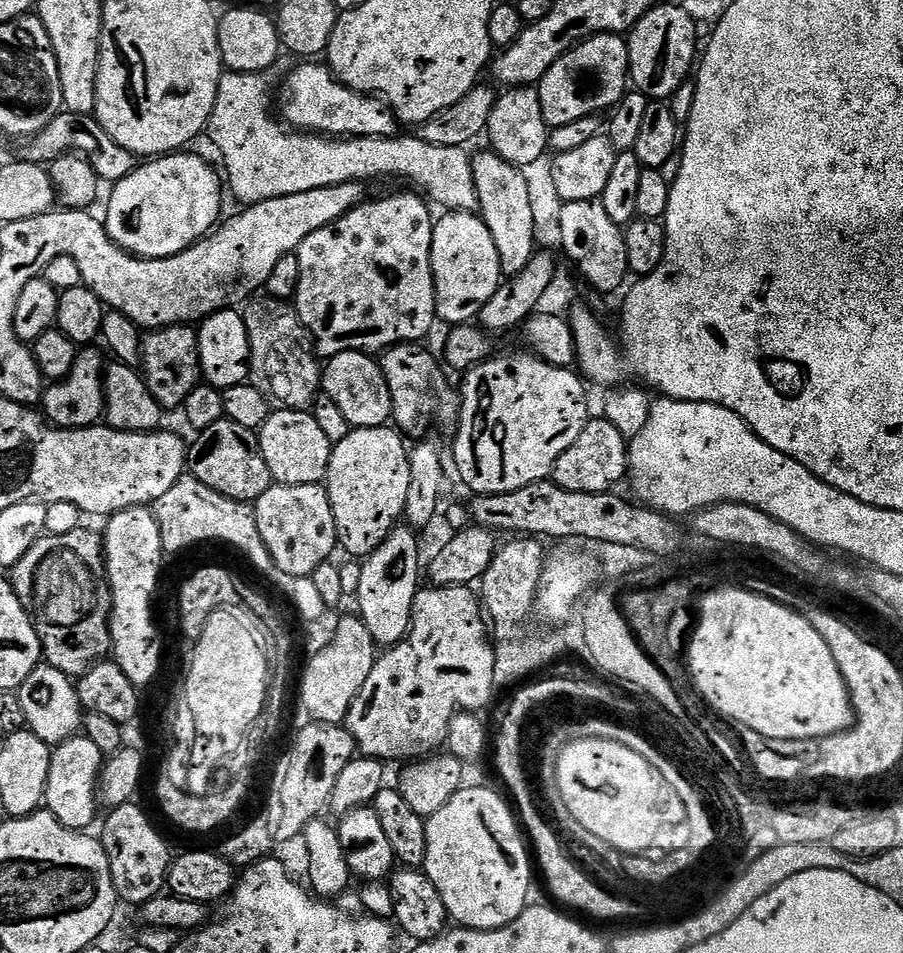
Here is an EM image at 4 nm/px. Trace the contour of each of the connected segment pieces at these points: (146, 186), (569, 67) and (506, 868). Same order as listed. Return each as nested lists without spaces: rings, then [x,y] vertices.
[[[181,150],[175,154],[149,159],[141,163],[126,178],[111,185],[112,197],[108,200],[108,213],[102,216],[102,223],[108,237],[122,251],[130,252],[145,260],[165,260],[167,256],[185,252],[191,244],[203,240],[217,227],[221,219],[220,207],[224,204],[225,192],[221,173],[217,169],[216,173],[202,157],[191,156],[190,153],[191,151]]]
[[[603,32],[601,36],[581,40],[575,48],[562,54],[540,80],[538,91],[544,121],[553,129],[578,122],[578,118],[600,116],[615,108],[629,88],[627,39],[620,34]]]
[[[460,787],[454,798],[442,806],[442,810],[427,817],[426,858],[422,870],[434,882],[449,917],[459,927],[478,930],[505,928],[529,907],[528,891],[532,888],[534,860],[526,840],[524,845],[524,840],[520,837],[522,828],[510,804],[508,809],[507,802],[492,788],[468,787]]]

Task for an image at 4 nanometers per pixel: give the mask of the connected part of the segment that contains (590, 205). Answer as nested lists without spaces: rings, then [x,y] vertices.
[[[600,199],[582,202],[564,202],[561,206],[562,252],[572,259],[572,264],[584,275],[584,280],[600,292],[616,292],[625,287],[624,279],[630,273],[626,262],[626,242],[621,225],[615,224],[606,214]]]

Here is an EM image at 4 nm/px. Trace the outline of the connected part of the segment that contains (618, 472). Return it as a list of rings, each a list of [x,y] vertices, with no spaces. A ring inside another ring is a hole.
[[[603,418],[589,419],[587,426],[574,438],[567,450],[562,450],[558,462],[552,468],[551,481],[562,490],[574,490],[574,494],[598,494],[613,491],[620,479],[629,475],[629,441],[614,425]]]

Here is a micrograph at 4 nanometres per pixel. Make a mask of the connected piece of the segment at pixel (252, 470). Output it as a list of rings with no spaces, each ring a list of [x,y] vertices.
[[[225,418],[214,422],[214,426],[210,426],[195,438],[197,440],[191,441],[188,450],[187,471],[194,478],[198,478],[198,482],[202,482],[202,486],[210,486],[210,490],[218,490],[218,494],[222,494],[226,498],[234,498],[245,502],[254,502],[262,494],[266,494],[268,488],[272,487],[274,481],[270,470],[266,466],[266,458],[262,458],[260,441],[253,429],[238,426],[238,422]]]

